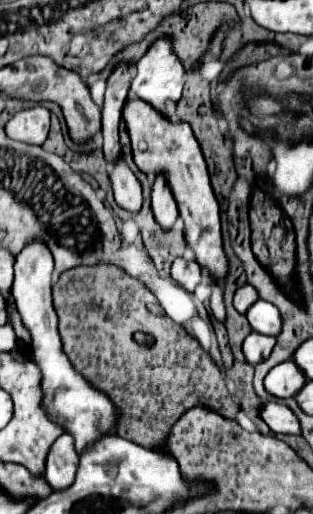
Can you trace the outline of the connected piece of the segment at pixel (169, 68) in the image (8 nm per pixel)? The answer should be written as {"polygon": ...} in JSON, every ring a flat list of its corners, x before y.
{"polygon":[[159,39,155,45,151,45,145,57,141,57,135,65,133,75,131,91,161,115,165,115,167,101,177,103,181,99,185,69,177,55,169,51,169,43,165,43,165,39]]}

